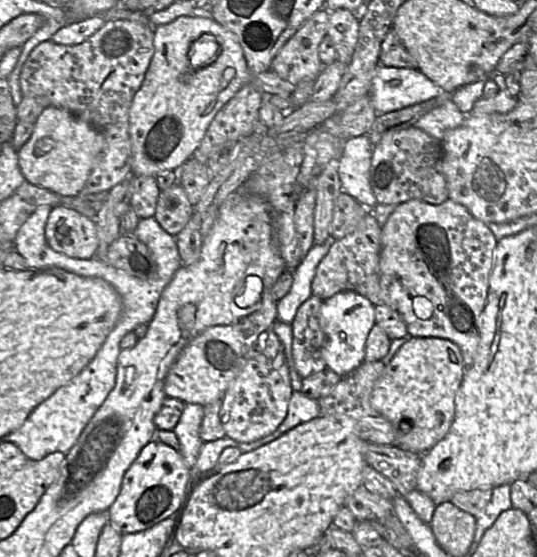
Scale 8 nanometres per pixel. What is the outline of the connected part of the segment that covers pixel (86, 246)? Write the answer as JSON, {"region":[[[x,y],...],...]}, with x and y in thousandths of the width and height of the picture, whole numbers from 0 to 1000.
{"region":[[[119,370],[99,372],[84,404],[84,429],[99,451],[134,465],[173,465],[182,445],[175,397]]]}

